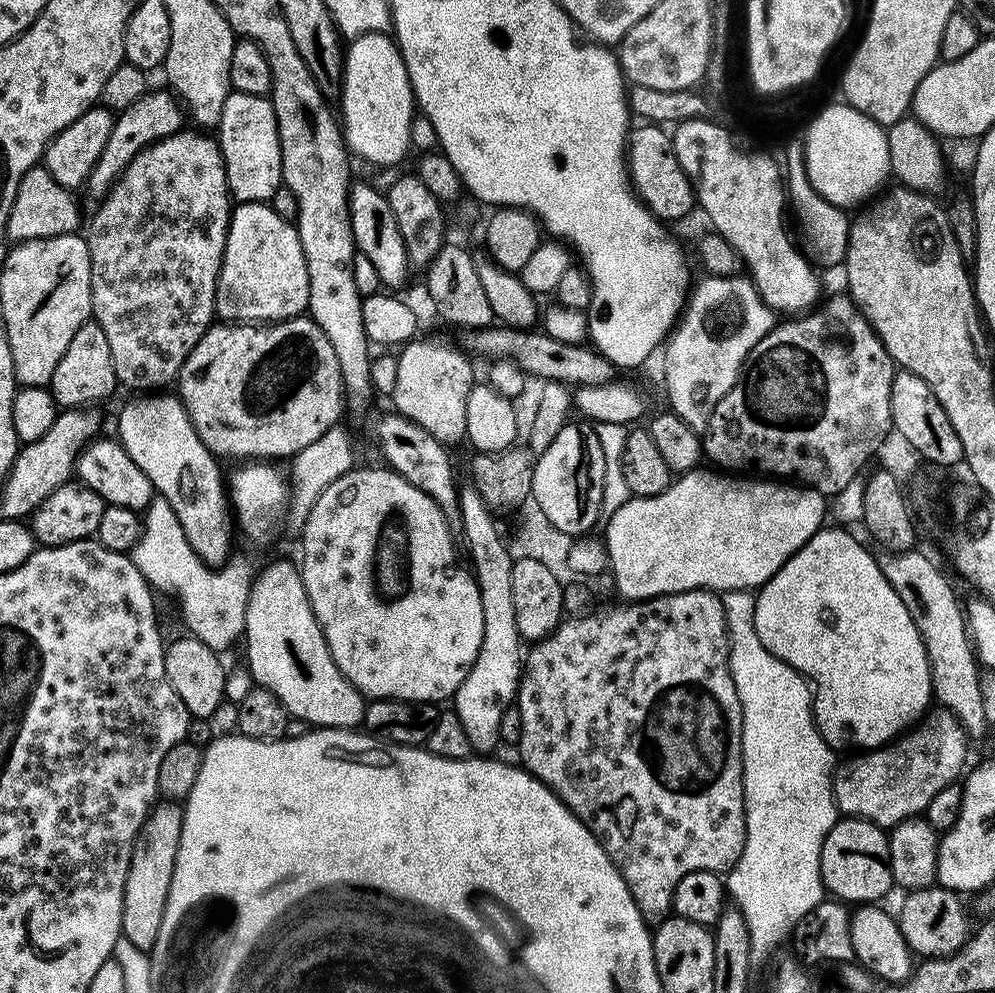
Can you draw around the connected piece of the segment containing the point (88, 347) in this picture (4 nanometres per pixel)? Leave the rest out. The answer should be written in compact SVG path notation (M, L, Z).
M89 318L85 324L78 326L70 346L66 346L66 354L62 354L58 361L50 385L52 397L61 409L88 408L96 406L99 400L106 399L115 388L118 388L118 381L114 358L111 357L110 342L102 326L98 326L95 319Z

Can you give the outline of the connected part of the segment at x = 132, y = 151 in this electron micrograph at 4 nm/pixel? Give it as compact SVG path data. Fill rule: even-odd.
M145 91L144 95L139 96L129 108L123 109L113 119L110 139L106 142L106 147L102 150L86 183L87 191L92 191L96 198L107 196L109 188L115 184L116 179L126 170L126 166L143 148L148 148L155 140L173 136L175 132L179 132L185 127L186 112L181 101L171 91L163 91Z

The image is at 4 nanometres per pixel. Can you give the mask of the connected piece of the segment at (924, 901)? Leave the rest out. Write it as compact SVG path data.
M914 888L900 904L900 912L895 913L896 924L906 938L908 948L920 958L941 958L953 956L963 947L974 931L974 923L968 917L959 895L948 888Z

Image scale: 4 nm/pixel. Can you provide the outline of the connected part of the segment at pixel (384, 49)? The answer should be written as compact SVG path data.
M367 32L365 35L355 37L347 45L338 103L342 108L340 109L342 135L345 145L353 155L358 154L376 166L392 166L411 149L410 130L416 112L415 96L400 49L387 33Z

